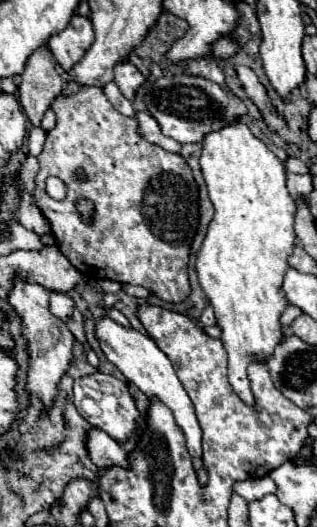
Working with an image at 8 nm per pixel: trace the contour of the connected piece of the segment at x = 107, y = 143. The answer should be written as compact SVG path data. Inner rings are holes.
M81 88L71 96L59 96L53 102L53 112L57 114L57 126L47 134L45 148L39 154L39 172L35 176L35 200L51 224L55 242L69 262L85 276L95 280L115 280L121 284L137 284L153 292L165 302L183 302L191 294L187 262L191 242L197 234L199 222L199 194L193 172L181 154L171 154L161 146L147 142L139 134L139 124L135 118L119 114L111 102L105 98L103 88ZM83 168L87 182L79 182L75 170ZM57 176L67 184L65 200L57 202L45 192L45 178ZM77 198L89 198L95 204L97 216L93 224L85 224L75 210Z

